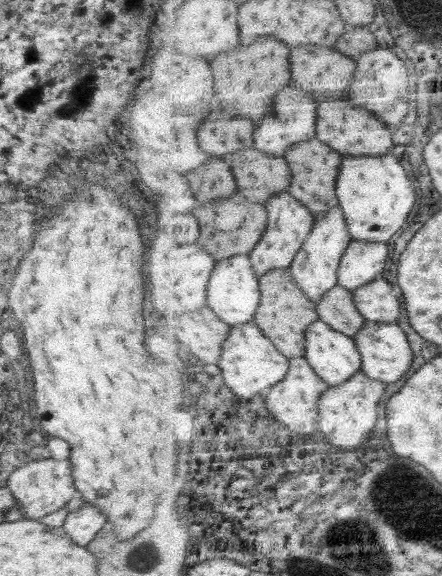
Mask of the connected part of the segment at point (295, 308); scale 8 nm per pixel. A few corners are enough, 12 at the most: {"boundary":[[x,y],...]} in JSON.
{"boundary":[[291,268],[261,279],[254,321],[287,357],[307,353],[318,306]]}

